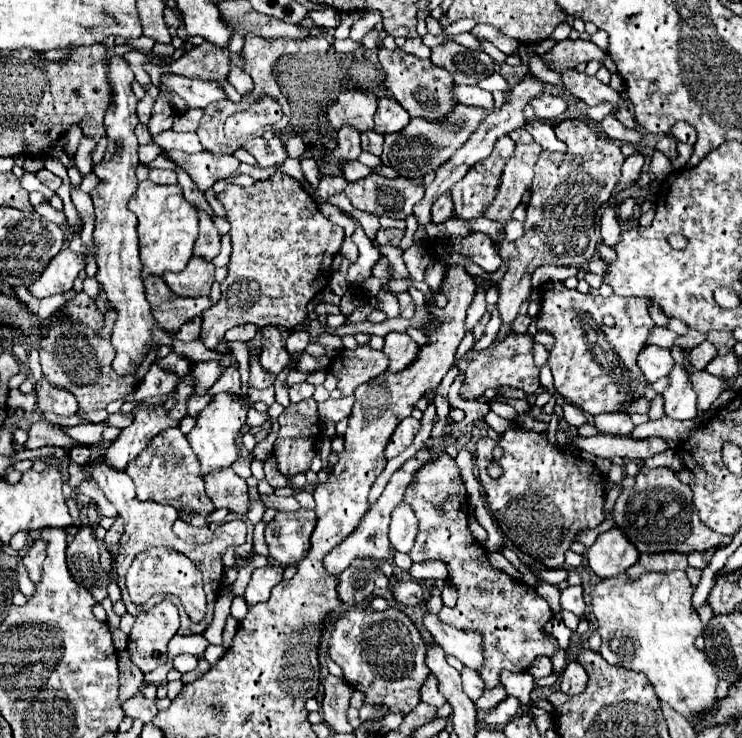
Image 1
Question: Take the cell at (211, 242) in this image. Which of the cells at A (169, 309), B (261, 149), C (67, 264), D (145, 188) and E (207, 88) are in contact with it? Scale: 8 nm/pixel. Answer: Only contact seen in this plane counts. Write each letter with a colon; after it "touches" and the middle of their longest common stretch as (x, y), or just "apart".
A: apart
B: apart
C: apart
D: touches (197, 233)
E: apart

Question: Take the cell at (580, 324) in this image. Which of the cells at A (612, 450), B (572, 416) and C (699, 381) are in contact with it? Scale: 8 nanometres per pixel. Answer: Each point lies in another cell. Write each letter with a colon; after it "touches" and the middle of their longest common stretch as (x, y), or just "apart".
A: apart
B: touches (578, 408)
C: apart

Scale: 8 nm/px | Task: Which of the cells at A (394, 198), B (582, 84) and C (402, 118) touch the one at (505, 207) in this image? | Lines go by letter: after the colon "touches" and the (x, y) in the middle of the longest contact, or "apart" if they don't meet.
A: apart
B: apart
C: apart

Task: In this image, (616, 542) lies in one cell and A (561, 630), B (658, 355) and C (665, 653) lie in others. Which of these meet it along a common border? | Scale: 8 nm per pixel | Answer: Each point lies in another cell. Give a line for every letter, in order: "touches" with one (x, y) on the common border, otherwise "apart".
A: apart
B: apart
C: touches (612, 576)

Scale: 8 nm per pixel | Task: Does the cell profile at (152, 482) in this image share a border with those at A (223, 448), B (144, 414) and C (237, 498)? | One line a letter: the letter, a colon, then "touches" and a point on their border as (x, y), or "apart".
A: touches (194, 454)
B: touches (148, 444)
C: touches (208, 494)

